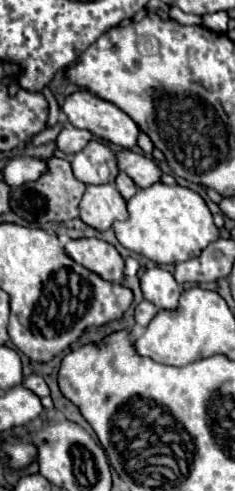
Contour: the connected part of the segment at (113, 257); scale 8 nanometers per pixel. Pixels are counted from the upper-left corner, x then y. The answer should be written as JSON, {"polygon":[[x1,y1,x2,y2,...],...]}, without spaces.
{"polygon":[[79,238,69,240,65,252,87,270,99,274,103,280,121,282,125,262,121,254,107,242,99,238]]}

